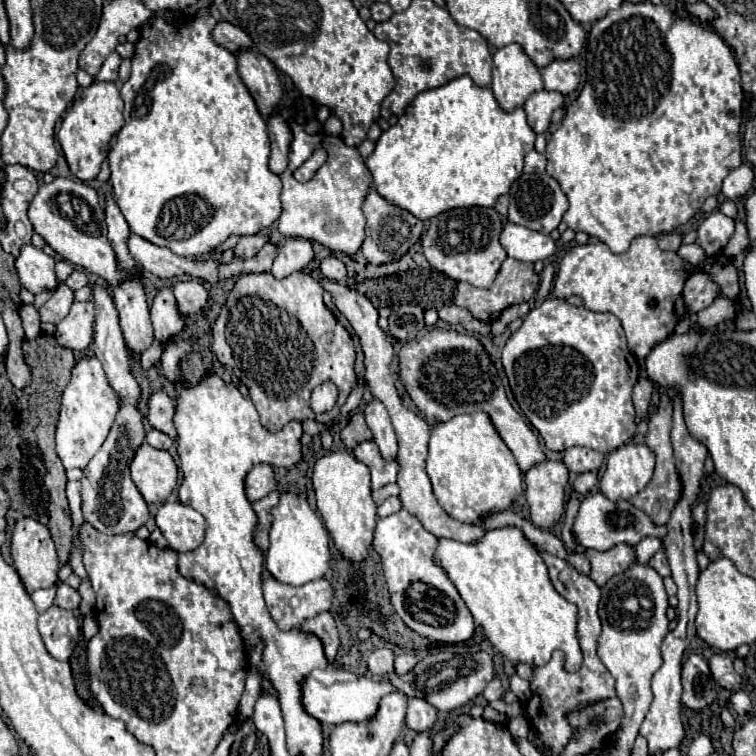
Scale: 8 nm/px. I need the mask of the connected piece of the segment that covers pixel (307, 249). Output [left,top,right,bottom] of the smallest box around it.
[271,239,315,279]

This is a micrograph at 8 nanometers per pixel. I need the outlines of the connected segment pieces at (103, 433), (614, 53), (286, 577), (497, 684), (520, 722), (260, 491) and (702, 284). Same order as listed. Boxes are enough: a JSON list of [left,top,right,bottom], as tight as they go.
[[57,355,119,469],[547,1,743,253],[265,483,329,585],[483,677,503,703],[507,717,530,739],[245,465,275,503],[683,271,719,313]]

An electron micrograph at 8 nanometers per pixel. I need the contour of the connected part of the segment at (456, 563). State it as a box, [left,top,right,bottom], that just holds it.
[435,525,581,671]

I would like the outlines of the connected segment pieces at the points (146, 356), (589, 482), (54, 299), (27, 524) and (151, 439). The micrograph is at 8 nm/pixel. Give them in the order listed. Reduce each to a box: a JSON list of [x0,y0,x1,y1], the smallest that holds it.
[[141,340,163,370],[573,473,597,499],[39,283,75,325],[11,517,59,593],[145,429,173,449]]

